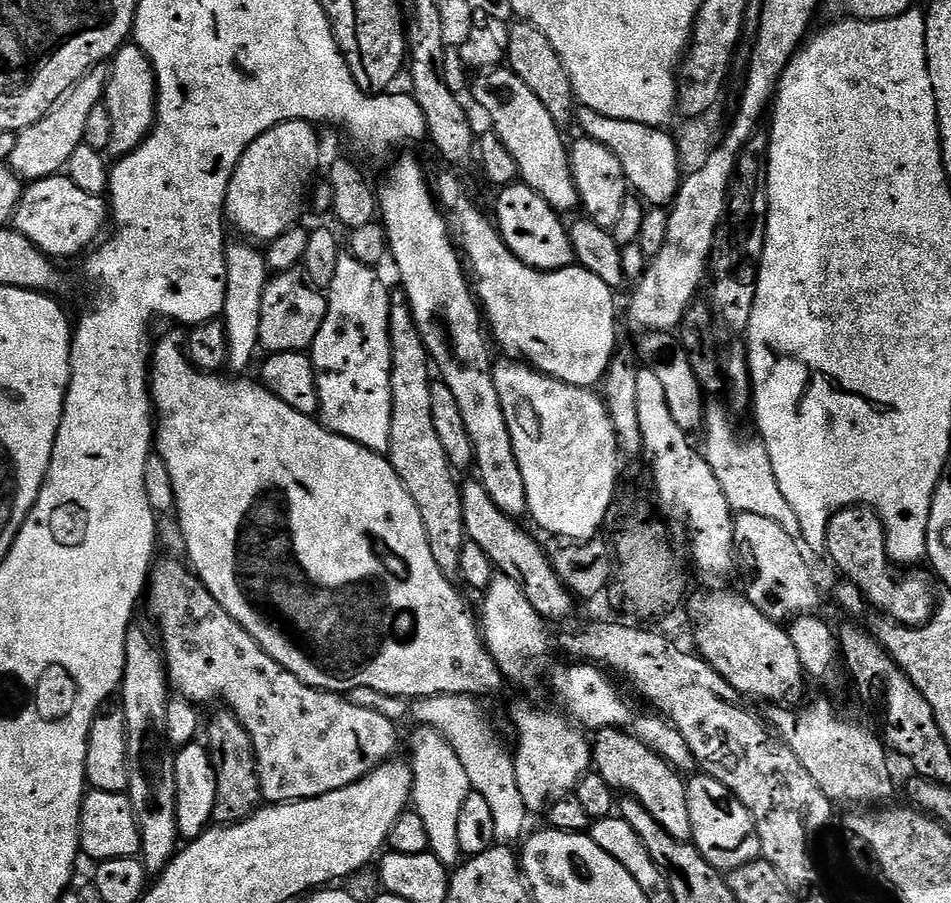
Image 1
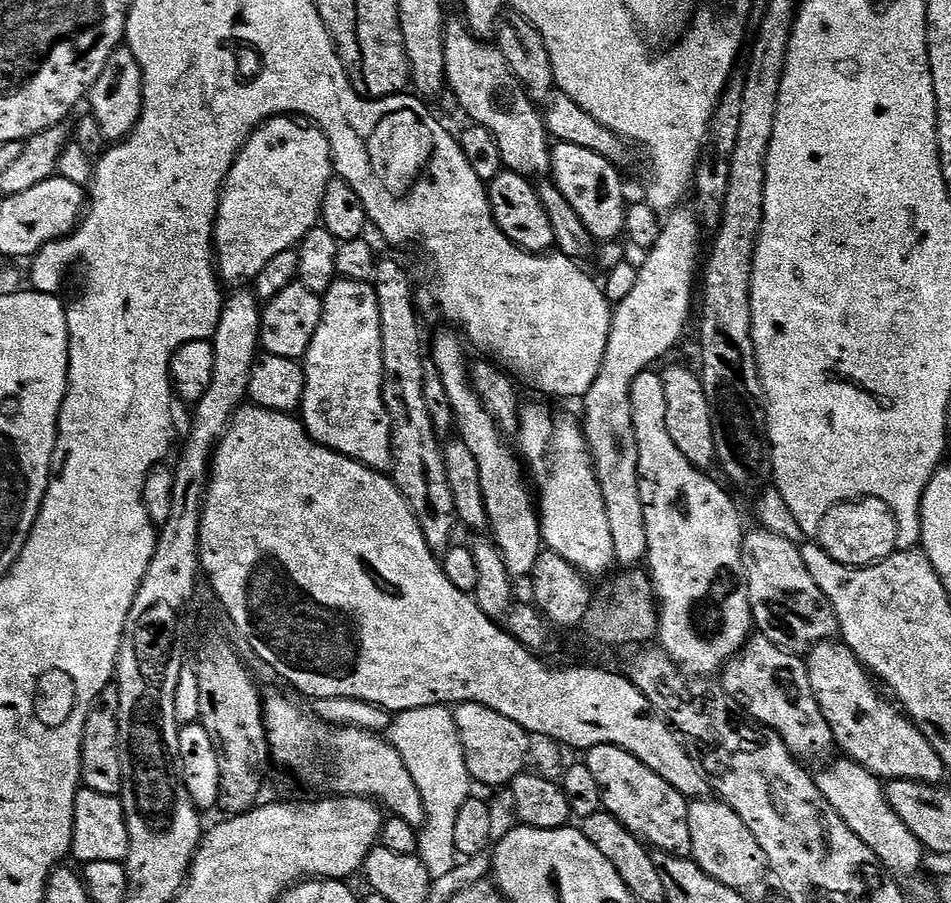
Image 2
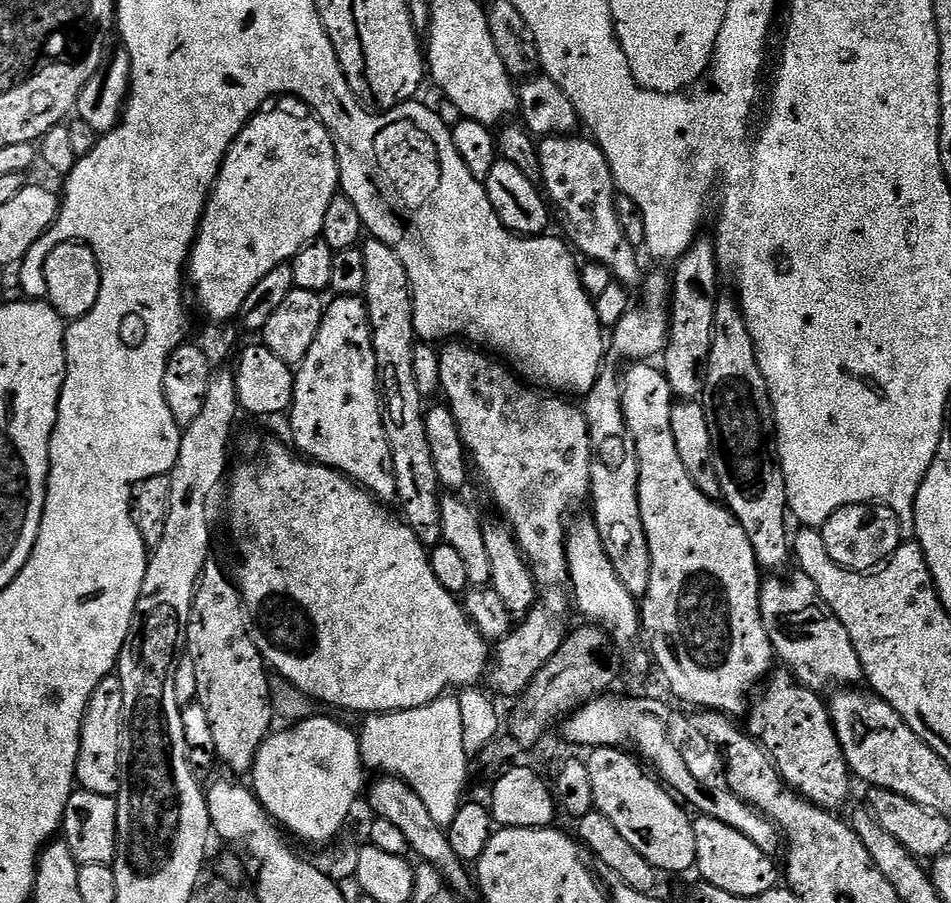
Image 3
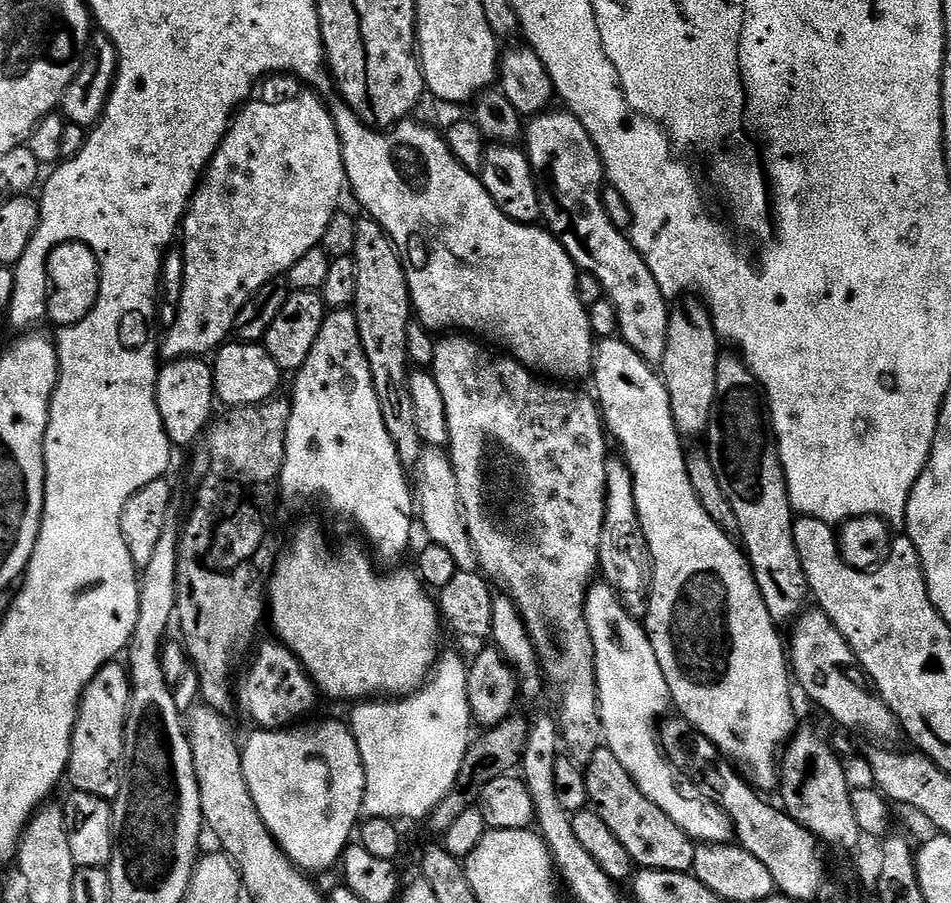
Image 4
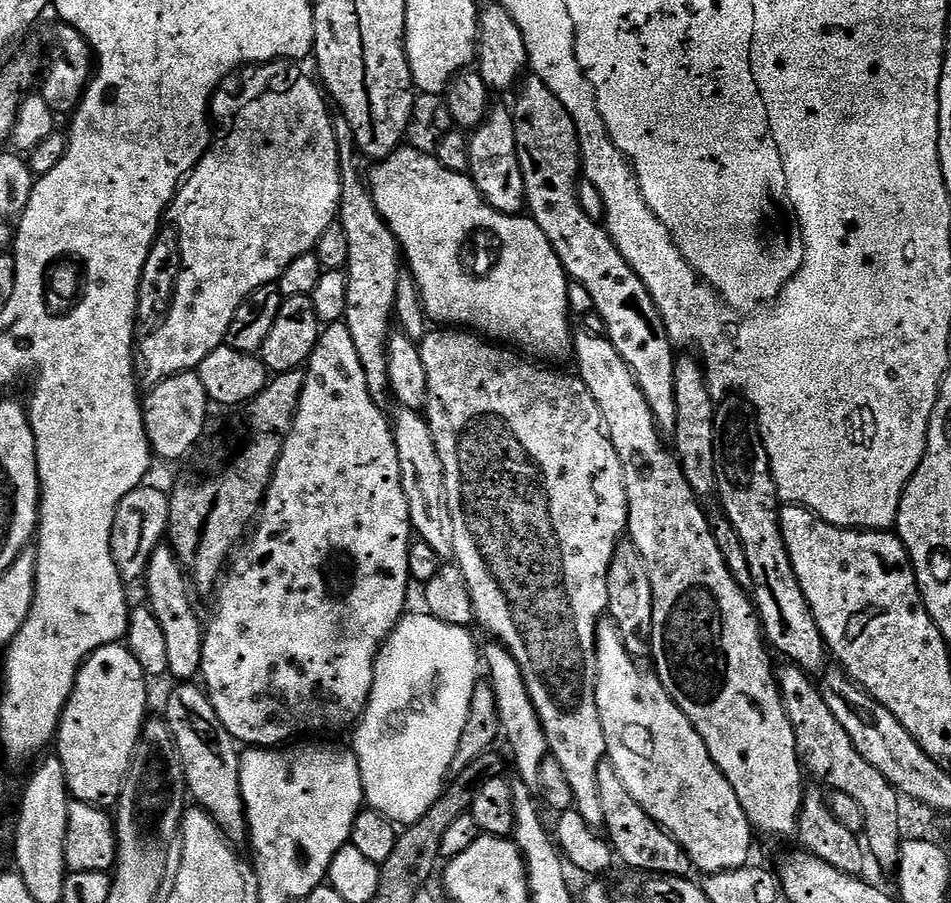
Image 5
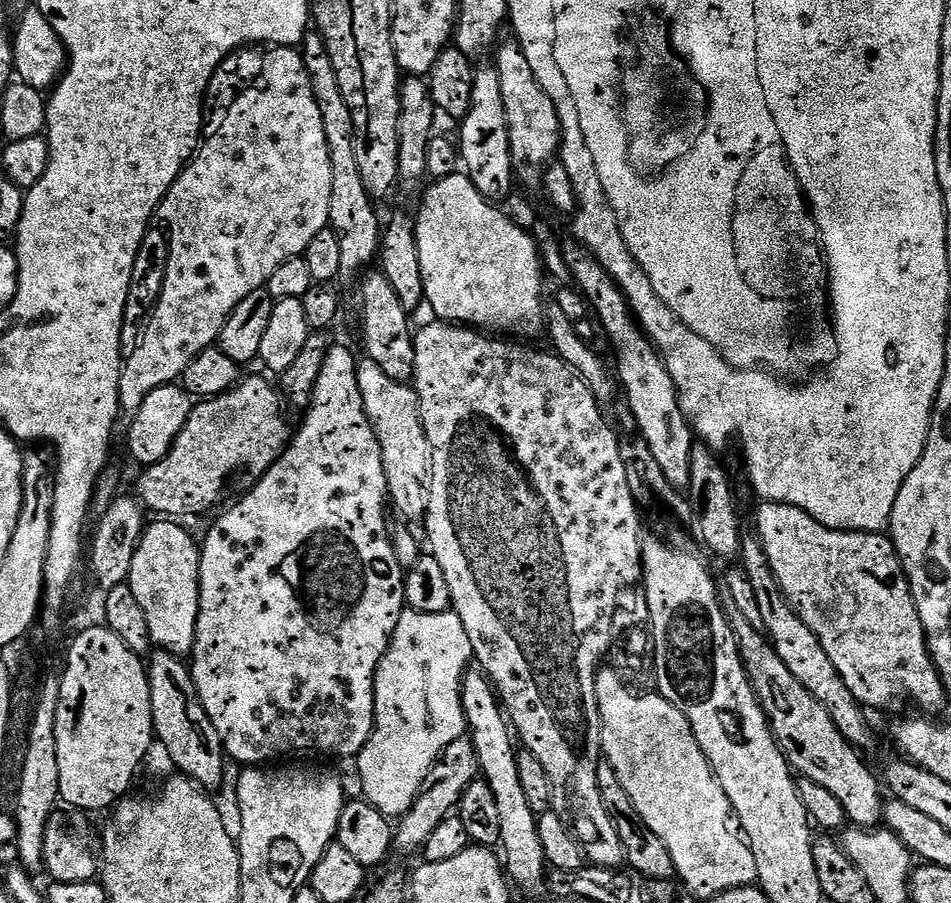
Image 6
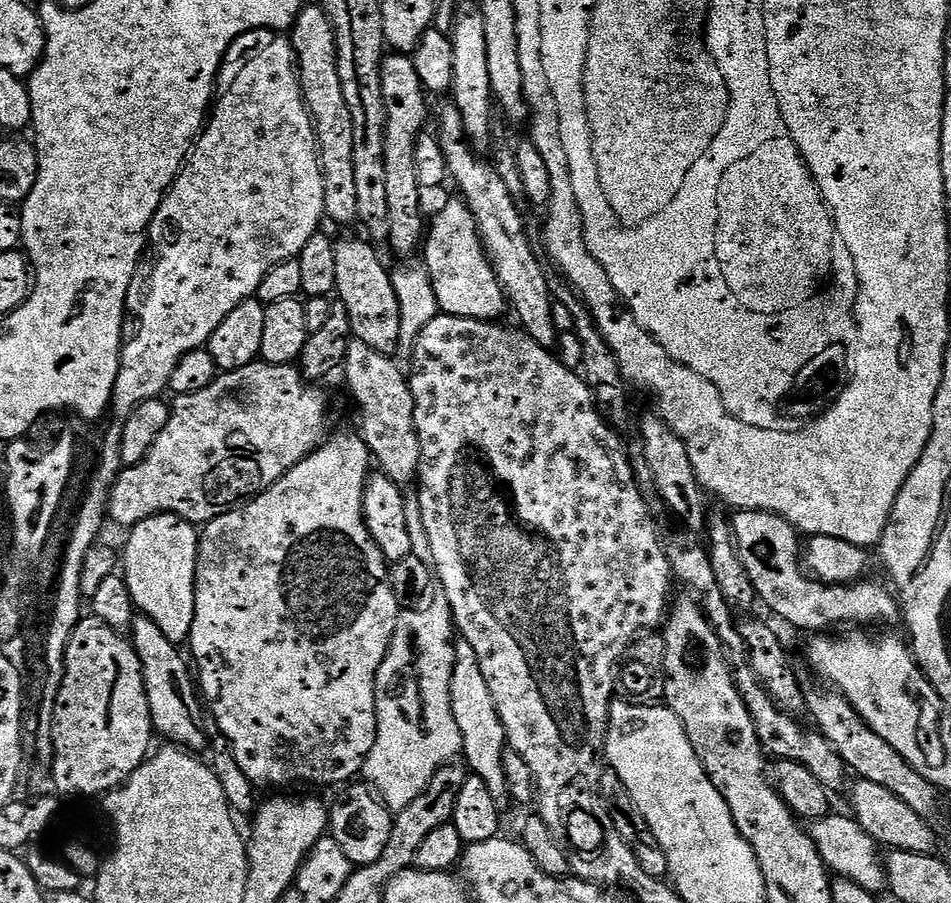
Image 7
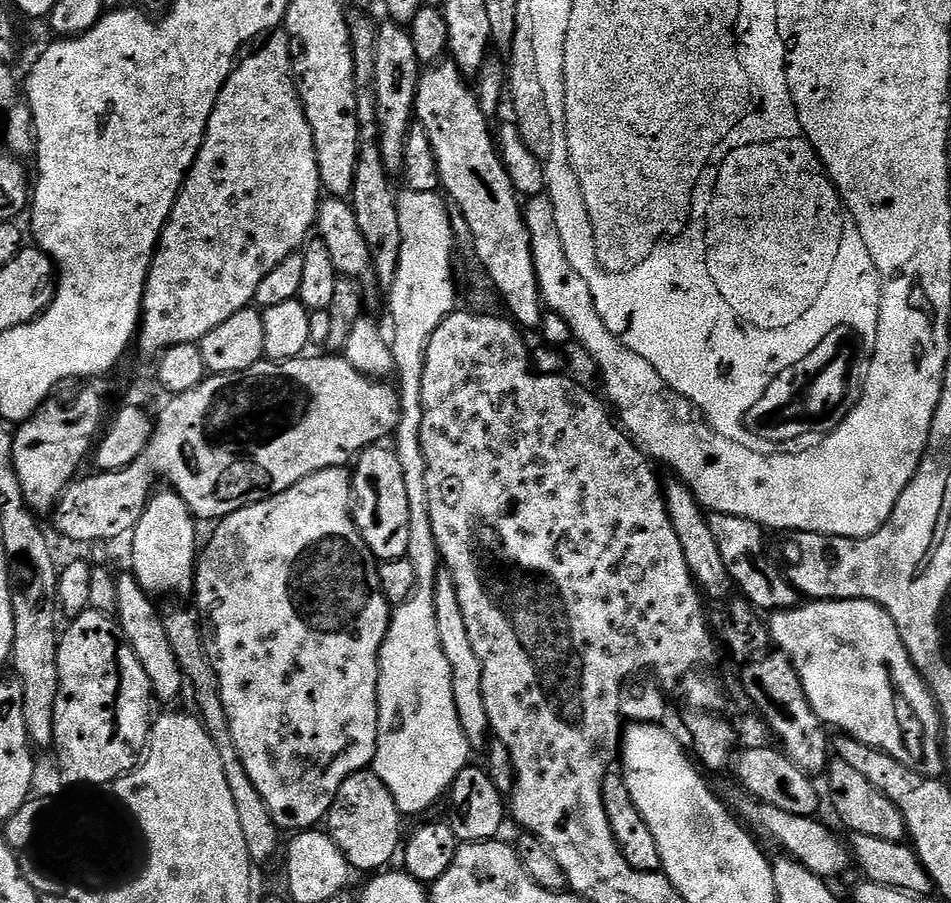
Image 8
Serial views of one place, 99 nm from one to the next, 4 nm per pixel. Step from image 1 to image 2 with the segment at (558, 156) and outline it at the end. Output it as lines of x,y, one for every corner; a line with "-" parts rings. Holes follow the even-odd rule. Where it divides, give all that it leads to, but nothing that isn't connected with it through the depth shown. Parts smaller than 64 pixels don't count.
449,23
444,30
444,54
446,56
446,84
456,95
460,108
473,124
481,124
494,134
498,142
498,150
502,154
505,169
529,178
544,178
552,171
552,148
550,137
544,128
544,118
541,109
537,107
521,88
511,70
508,69
506,58
502,58
500,49
491,43
477,40
463,23

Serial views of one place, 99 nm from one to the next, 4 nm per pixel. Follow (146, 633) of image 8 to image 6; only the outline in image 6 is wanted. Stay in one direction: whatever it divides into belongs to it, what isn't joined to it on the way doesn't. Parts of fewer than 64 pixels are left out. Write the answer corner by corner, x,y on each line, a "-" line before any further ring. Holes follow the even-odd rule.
163,650
153,651
146,667
156,727
155,739
164,743
169,758
180,767
177,769
183,775
196,781
199,787
213,790
224,780
226,753
218,730
214,730
214,722
206,714
206,706
202,706
191,667
173,652

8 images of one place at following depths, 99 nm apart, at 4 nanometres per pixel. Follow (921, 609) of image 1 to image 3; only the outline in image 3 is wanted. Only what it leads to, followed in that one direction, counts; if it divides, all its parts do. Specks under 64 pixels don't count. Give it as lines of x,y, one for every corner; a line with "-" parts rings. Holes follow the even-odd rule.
851,504
839,508
823,524
820,533
831,560
836,565
850,569
881,565
897,551
904,535
894,510
880,504

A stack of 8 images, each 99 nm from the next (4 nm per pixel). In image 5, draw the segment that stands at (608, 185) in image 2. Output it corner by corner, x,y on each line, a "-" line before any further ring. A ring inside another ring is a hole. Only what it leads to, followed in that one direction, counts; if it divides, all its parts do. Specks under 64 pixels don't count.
537,78
527,80
519,85
515,93
516,105
510,108
518,142
518,162
526,182
527,215
540,227
542,234
546,234
569,277
586,286
590,298
594,298
595,315
600,315
604,323
603,335
608,337
614,350
622,354
622,362
630,366
657,428
661,433
672,434
678,422
674,396
677,349
668,337
662,314
654,298
650,298
650,290
646,290
642,278
638,278
626,258
622,258
618,246
614,246
608,236
607,227
591,220
579,204
577,183
582,169
574,118
546,82

